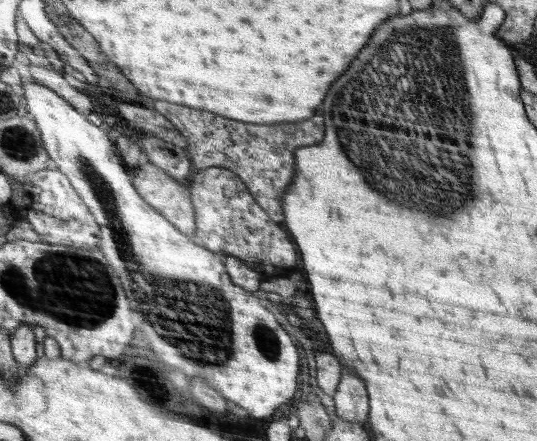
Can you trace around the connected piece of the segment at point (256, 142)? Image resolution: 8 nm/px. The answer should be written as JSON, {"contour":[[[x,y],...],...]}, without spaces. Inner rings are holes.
{"contour":[[[154,101],[156,113],[161,113],[169,119],[187,140],[191,160],[197,169],[208,167],[223,167],[236,172],[248,190],[256,198],[269,216],[277,223],[284,223],[284,213],[280,204],[280,197],[292,182],[295,173],[294,151],[307,145],[321,143],[323,131],[323,117],[315,115],[305,123],[273,123],[273,125],[251,125],[241,123],[235,119],[227,119],[221,115],[213,115],[211,111],[199,111],[191,107],[181,107],[167,101]],[[225,135],[225,137],[223,137]]]}

